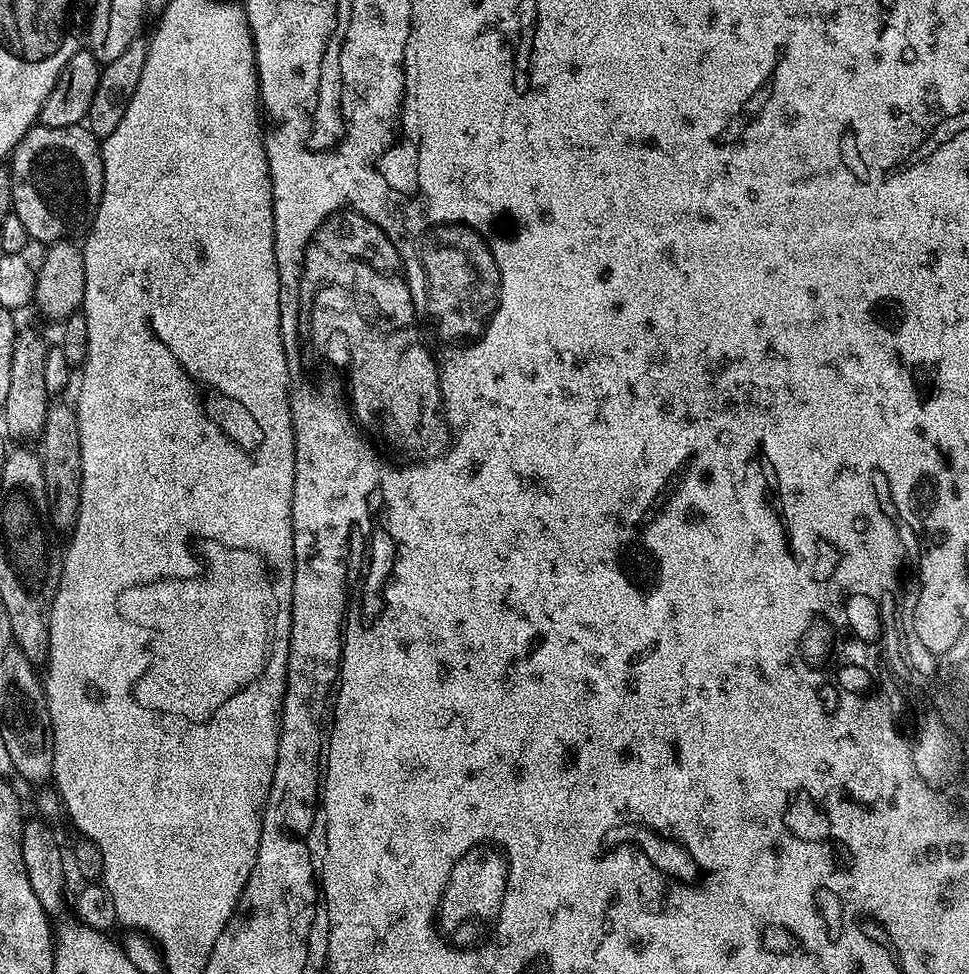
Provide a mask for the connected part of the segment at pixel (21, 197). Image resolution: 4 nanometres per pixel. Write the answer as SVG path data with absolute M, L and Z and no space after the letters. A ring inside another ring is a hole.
M37 123L16 143L10 157L12 212L26 226L29 241L51 246L83 237L91 228L104 189L100 146L83 123L53 128Z

